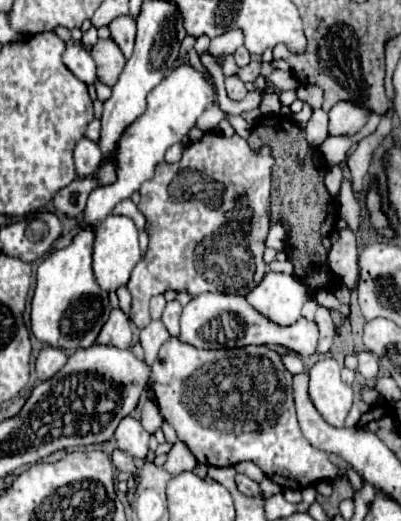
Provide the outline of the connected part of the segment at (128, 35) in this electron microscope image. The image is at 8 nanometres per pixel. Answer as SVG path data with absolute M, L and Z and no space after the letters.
M120 16L116 20L112 20L110 28L110 38L118 44L118 48L122 50L122 54L128 58L132 54L134 48L134 38L136 38L136 22L130 16Z

